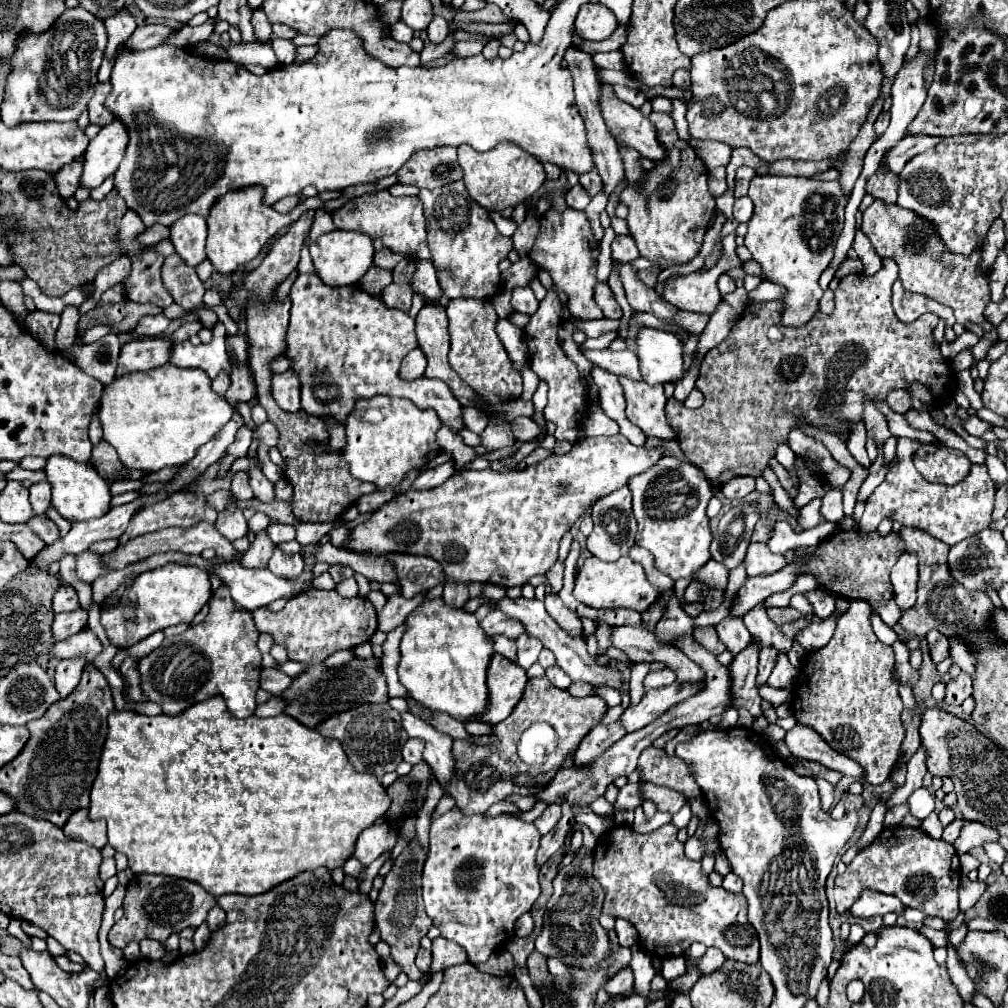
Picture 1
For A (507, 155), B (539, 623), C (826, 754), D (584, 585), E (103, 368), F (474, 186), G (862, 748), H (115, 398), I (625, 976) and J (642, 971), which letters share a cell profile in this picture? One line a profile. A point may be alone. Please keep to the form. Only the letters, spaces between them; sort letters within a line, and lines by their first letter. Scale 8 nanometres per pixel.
A F
B
C
D
E
G
H
I
J

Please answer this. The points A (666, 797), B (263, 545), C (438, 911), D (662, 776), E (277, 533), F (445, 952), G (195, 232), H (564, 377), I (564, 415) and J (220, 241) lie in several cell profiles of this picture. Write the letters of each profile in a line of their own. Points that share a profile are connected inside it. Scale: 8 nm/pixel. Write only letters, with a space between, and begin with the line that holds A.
A
B
C
D
E
F
G
H I
J

